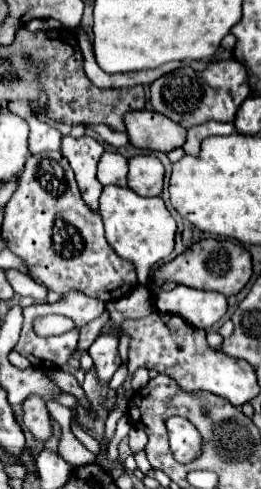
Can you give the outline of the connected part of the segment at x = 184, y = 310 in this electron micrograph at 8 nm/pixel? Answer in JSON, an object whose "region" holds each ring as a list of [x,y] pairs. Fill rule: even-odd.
{"region":[[[176,285],[174,289],[168,291],[166,289],[158,291],[154,297],[154,307],[160,313],[180,315],[198,329],[212,327],[228,311],[228,303],[222,293],[198,291],[186,285]]]}

